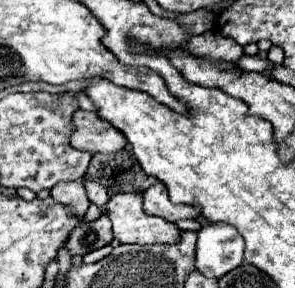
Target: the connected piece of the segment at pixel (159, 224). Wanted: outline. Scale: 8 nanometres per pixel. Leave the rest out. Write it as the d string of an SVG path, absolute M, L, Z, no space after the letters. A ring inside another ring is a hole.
M116 194L108 202L108 218L112 220L114 238L122 244L176 244L180 228L144 212L142 194Z

